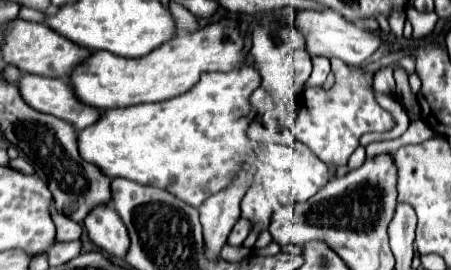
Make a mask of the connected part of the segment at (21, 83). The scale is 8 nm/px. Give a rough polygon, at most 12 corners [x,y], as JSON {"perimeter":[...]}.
{"perimeter":[[22,74],[28,106],[82,130],[100,110],[82,106],[60,78]]}

